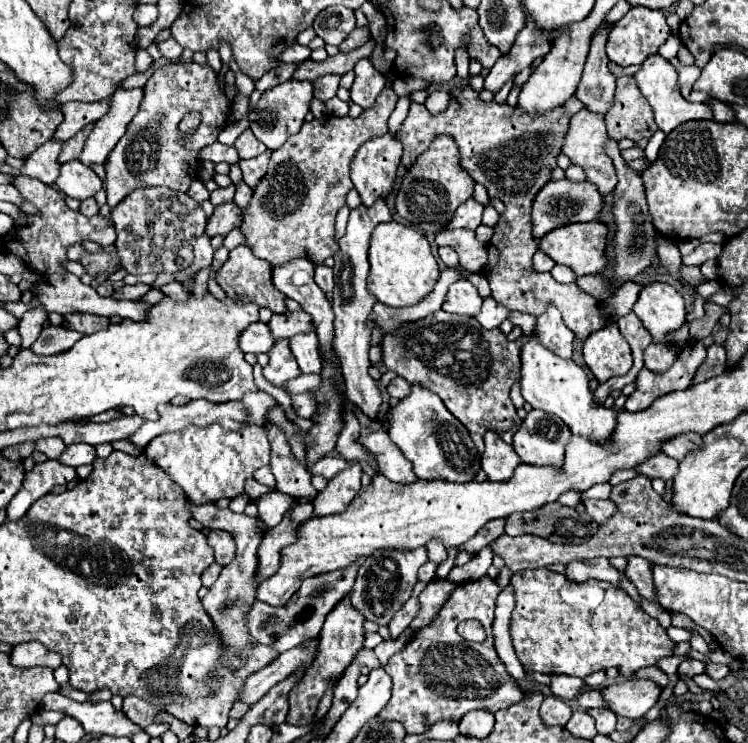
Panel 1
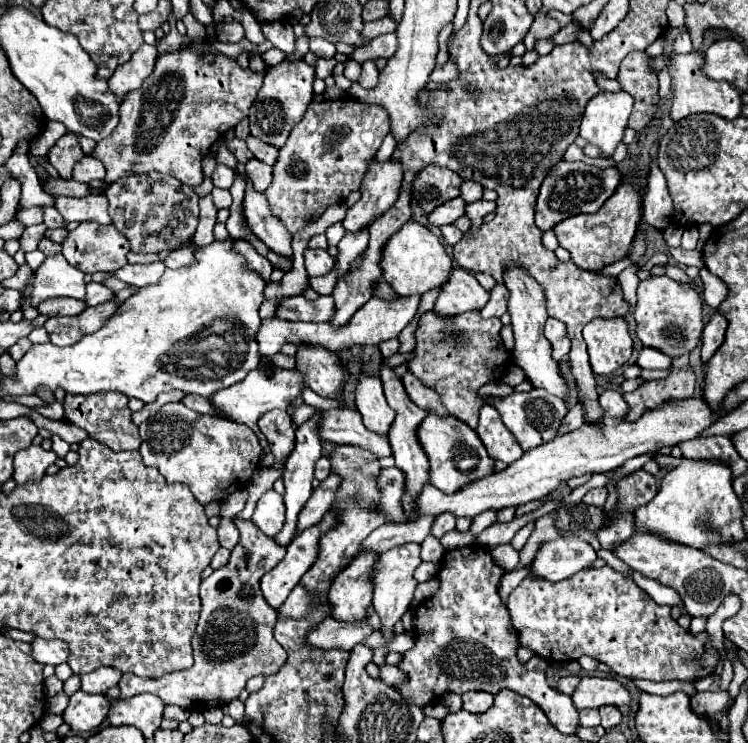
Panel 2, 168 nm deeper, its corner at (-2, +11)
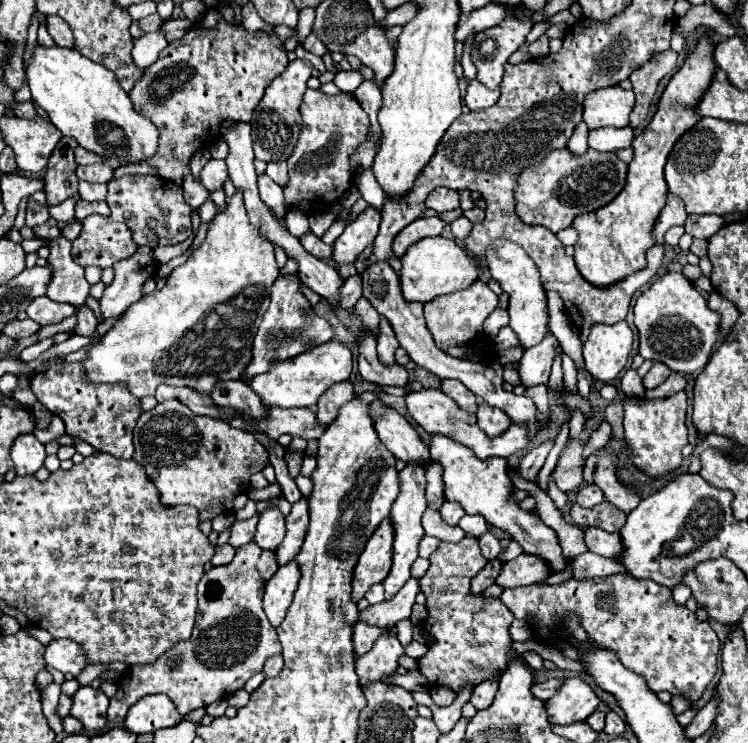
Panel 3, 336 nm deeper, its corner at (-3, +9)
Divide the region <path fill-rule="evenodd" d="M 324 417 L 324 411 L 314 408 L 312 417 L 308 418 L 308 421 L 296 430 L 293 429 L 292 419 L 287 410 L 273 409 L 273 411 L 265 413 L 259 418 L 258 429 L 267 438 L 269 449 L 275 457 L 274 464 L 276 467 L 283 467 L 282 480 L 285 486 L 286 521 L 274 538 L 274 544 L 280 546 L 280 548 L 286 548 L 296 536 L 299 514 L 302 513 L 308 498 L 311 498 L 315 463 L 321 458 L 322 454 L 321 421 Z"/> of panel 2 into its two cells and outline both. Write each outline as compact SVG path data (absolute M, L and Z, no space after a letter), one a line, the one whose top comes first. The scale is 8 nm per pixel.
M314 408L312 417L306 423L296 429L296 445L294 452L283 464L282 480L285 486L284 504L286 508L286 521L283 527L276 533L274 544L280 548L286 548L298 532L299 514L307 504L308 498L312 494L312 481L314 480L315 463L321 458L322 454L322 434L321 421L325 417L325 412L319 408Z
M273 409L259 418L259 432L267 438L269 449L275 457L276 467L283 467L296 445L296 430L287 410Z

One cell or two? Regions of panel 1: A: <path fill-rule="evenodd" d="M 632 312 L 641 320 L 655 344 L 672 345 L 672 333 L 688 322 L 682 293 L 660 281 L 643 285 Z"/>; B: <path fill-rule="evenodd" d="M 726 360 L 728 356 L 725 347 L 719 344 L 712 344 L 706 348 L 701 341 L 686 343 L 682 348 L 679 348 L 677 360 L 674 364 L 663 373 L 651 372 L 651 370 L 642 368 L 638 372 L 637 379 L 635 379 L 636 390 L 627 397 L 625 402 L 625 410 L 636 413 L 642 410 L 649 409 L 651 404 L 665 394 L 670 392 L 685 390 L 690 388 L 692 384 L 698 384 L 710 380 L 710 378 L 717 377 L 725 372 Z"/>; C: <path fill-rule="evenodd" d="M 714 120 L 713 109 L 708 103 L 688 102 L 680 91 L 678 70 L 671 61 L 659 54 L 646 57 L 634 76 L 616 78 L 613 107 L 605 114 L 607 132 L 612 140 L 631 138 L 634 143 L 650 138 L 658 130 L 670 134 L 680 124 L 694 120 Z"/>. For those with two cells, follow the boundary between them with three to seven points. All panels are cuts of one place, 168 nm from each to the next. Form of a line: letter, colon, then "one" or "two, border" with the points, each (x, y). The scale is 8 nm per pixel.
A: one
B: two, border (706, 348), (704, 360), (696, 370), (691, 380), (692, 383)
C: two, border (634, 76), (633, 78), (638, 90), (653, 110), (653, 118), (658, 128)

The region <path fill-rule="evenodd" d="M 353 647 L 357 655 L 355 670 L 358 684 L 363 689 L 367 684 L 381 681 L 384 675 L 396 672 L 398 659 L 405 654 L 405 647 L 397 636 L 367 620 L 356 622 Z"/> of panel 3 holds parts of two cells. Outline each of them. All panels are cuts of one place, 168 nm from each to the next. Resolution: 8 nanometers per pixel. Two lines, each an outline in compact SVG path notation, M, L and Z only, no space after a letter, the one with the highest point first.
M367 620L356 622L353 633L353 647L357 656L372 650L374 643L382 636L385 628L367 623Z
M388 630L374 643L372 650L357 656L355 670L358 684L363 689L367 684L381 681L384 675L396 672L398 659L405 654L405 647L397 636Z

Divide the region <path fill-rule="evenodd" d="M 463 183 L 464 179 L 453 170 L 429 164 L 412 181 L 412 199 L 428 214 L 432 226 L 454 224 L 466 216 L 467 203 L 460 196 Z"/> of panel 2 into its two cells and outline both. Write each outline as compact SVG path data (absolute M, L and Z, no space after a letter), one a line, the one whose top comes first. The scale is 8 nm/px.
M429 164L418 171L412 181L412 199L429 214L439 205L460 196L463 183L464 179L453 170Z
M461 196L439 205L438 209L428 214L429 224L434 227L443 227L443 225L454 224L459 217L466 216L467 203Z

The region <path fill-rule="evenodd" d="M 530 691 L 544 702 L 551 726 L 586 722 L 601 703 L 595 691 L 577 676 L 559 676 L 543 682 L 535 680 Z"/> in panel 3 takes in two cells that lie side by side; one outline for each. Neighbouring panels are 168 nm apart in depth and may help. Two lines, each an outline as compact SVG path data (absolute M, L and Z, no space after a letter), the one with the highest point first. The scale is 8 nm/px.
M566 676L556 693L544 702L551 726L586 722L601 703L594 692L580 677Z
M564 676L550 678L547 681L535 680L530 686L530 691L536 699L545 702L549 699L549 696L554 695L557 691L557 687L560 687L565 680Z

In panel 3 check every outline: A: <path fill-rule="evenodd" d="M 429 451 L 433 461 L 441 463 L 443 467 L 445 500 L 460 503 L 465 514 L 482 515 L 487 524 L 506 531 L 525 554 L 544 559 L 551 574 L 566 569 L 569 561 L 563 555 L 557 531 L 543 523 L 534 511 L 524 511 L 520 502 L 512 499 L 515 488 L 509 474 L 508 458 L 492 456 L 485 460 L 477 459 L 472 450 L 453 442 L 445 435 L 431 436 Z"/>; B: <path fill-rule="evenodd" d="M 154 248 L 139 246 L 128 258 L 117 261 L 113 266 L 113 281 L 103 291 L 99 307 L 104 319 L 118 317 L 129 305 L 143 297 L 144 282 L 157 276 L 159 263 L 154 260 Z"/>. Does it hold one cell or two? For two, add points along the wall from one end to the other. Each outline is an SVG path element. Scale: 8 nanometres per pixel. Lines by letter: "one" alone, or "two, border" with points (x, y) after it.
A: one
B: one

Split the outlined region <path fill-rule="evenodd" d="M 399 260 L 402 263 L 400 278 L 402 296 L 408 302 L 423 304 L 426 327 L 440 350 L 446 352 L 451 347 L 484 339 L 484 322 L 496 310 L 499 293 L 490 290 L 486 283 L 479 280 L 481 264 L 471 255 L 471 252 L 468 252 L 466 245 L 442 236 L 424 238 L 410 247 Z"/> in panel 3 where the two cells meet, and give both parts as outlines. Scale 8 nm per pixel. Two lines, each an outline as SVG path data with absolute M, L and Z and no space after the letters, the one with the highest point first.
M442 236L421 239L399 260L402 263L402 296L408 302L429 303L441 295L471 287L472 283L479 280L480 262L468 252L466 245L457 243L455 239Z
M475 281L471 287L452 294L441 295L432 302L423 304L426 327L440 350L446 352L451 347L484 339L484 322L496 310L499 293L490 290L483 281Z

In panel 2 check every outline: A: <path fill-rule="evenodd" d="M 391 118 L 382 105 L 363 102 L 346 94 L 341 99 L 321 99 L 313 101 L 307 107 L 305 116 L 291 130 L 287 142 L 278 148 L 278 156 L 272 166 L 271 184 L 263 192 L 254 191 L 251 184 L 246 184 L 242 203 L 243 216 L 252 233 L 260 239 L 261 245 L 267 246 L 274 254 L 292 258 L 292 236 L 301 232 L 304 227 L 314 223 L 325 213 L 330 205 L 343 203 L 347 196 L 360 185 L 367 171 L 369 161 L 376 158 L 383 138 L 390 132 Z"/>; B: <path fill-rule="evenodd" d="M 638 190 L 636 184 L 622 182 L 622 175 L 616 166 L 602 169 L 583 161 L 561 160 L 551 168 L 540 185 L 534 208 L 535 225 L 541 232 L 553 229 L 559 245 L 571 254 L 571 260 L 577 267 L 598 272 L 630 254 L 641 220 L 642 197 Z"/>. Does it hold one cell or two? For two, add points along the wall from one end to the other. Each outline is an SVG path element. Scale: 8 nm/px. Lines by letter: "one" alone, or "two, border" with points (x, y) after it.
A: two, border (262, 192), (261, 194), (267, 202), (269, 212), (292, 235)
B: two, border (621, 181), (596, 211), (573, 214), (560, 220), (552, 228)

